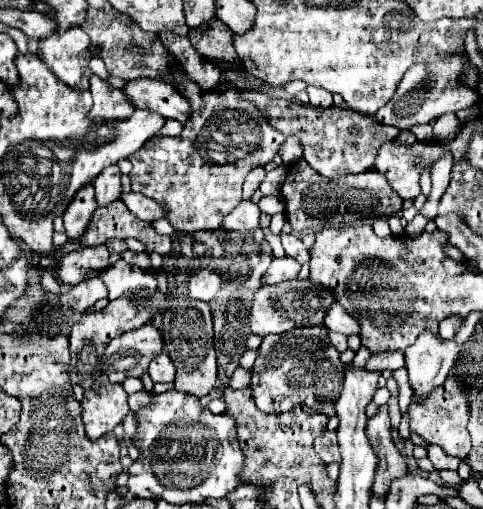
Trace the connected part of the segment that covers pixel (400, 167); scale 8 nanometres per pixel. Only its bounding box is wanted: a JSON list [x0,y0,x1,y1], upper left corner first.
[376,141,444,199]

